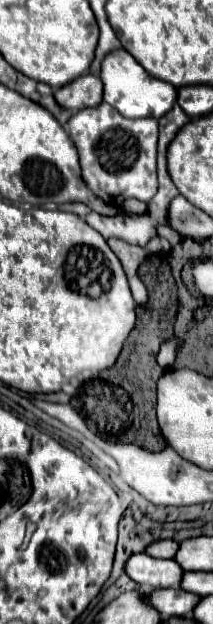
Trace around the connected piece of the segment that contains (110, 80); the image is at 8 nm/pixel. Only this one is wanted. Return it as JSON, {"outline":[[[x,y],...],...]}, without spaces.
{"outline":[[[113,50],[103,58],[101,82],[103,82],[103,102],[111,104],[125,118],[145,118],[145,116],[161,118],[175,104],[177,88],[149,76],[127,50]]]}

